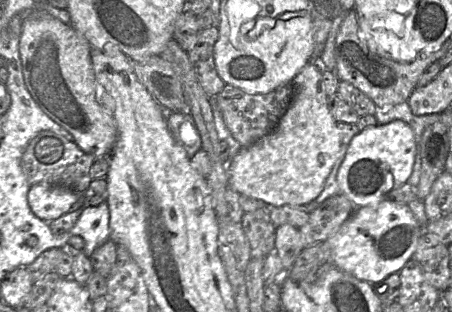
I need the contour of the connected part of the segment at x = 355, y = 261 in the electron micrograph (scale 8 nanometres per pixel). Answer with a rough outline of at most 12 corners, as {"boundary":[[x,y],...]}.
{"boundary":[[408,205],[359,207],[327,240],[332,264],[378,283],[422,232]]}

